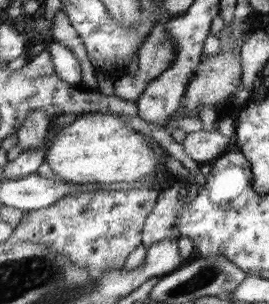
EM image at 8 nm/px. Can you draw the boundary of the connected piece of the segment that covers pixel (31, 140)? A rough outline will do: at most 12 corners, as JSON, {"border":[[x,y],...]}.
{"border":[[29,110],[17,130],[23,152],[42,146],[51,136],[50,117]]}

